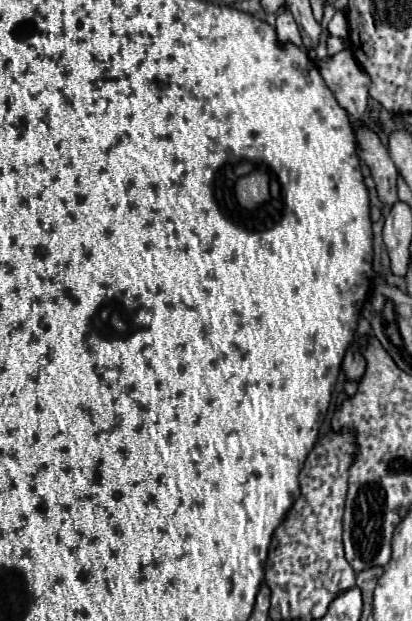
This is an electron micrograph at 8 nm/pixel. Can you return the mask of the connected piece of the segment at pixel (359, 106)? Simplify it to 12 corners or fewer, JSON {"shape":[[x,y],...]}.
{"shape":[[351,50],[317,64],[353,128],[367,110],[369,76]]}

